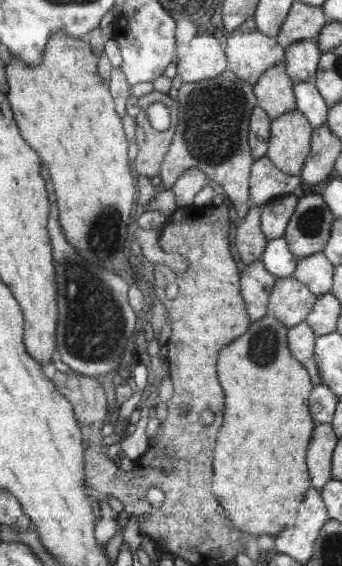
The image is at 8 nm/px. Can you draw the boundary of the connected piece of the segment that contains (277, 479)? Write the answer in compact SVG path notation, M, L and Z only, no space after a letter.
M269 313L263 319L251 322L251 332L247 332L247 336L241 336L239 340L235 340L235 344L229 344L227 348L223 348L223 356L219 356L219 375L218 380L221 382L222 389L226 392L227 398L227 424L223 424L221 432L219 432L219 444L215 444L215 492L219 492L219 500L223 500L223 508L227 510L229 518L235 520L235 528L239 528L241 532L246 532L251 536L259 537L261 534L268 534L276 537L286 528L291 528L297 522L297 515L300 503L306 500L307 488L311 488L313 483L309 480L309 472L307 472L305 450L309 447L310 441L313 439L314 427L317 426L307 408L307 398L311 395L311 380L306 367L293 355L289 347L289 329L285 324L281 324L273 314Z

